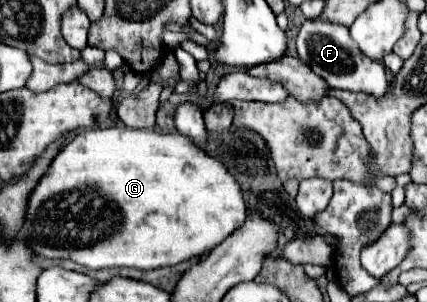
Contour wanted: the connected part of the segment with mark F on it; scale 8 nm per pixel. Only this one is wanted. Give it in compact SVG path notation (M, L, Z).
M320 17L308 19L296 37L296 47L300 61L306 61L306 65L310 65L310 69L314 69L314 73L318 73L328 83L328 87L346 89L352 93L370 93L372 97L384 97L388 89L384 65L362 55L358 45L350 39L348 27L322 21Z

